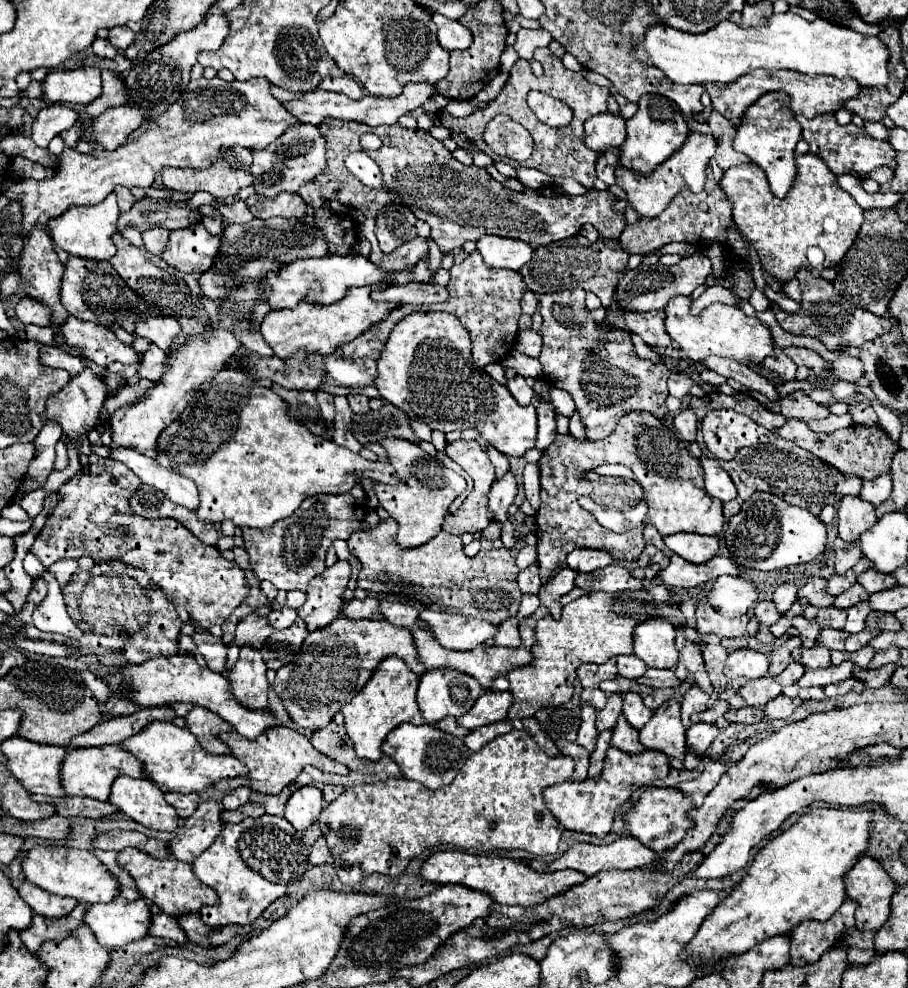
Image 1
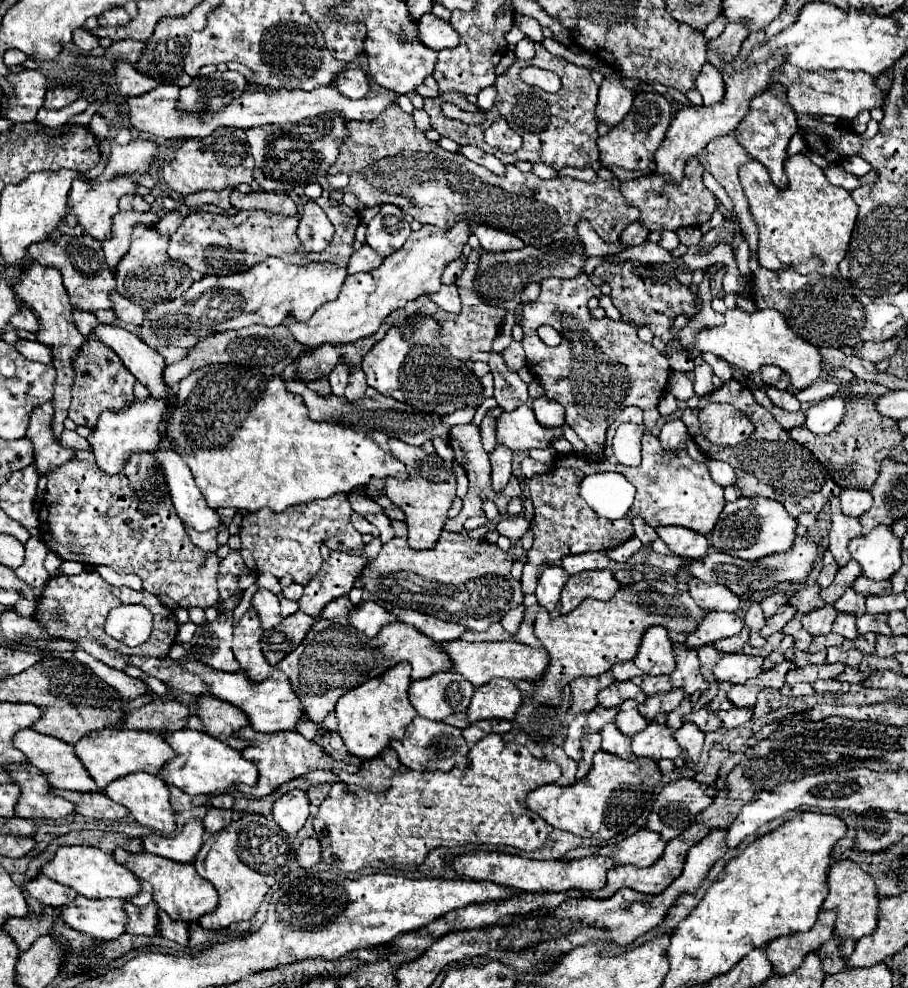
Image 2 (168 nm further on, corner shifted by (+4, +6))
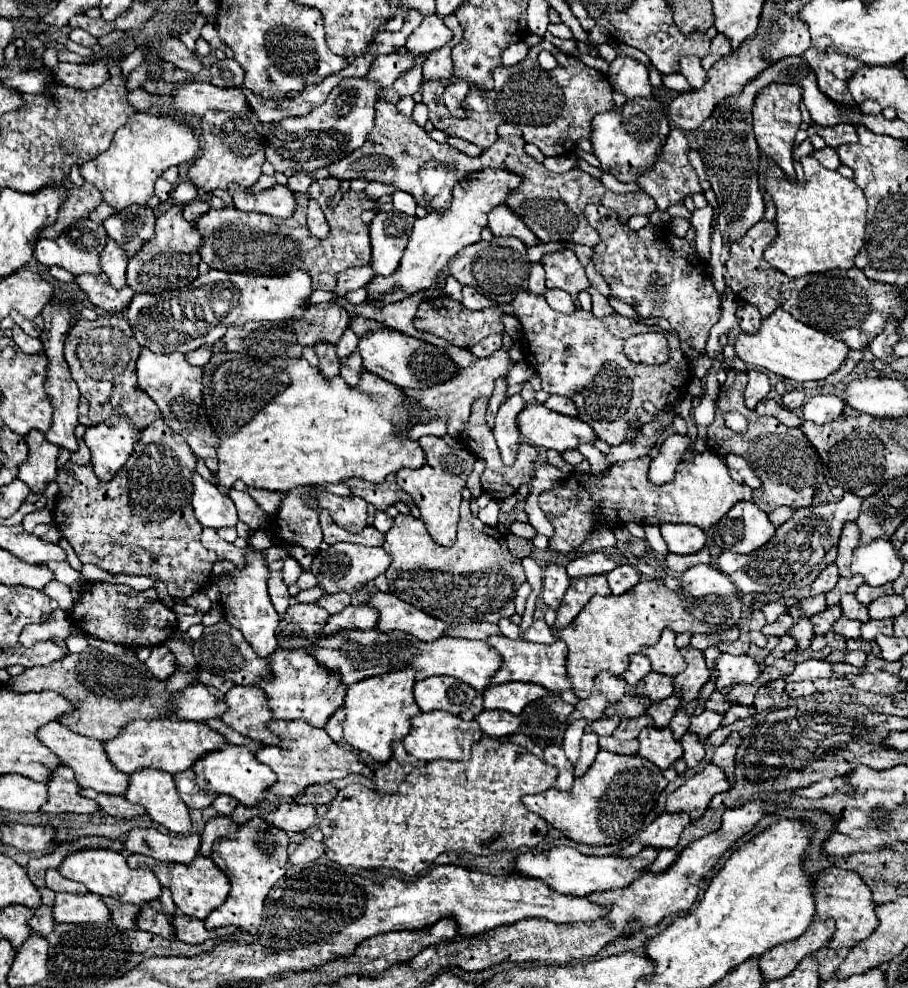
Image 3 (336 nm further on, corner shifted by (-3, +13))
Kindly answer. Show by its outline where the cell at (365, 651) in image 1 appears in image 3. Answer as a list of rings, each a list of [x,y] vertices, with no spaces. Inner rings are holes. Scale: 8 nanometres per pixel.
[[[343,630],[339,634],[331,634],[321,638],[311,646],[315,658],[329,670],[339,670],[343,674],[343,684],[353,684],[363,678],[371,678],[377,674],[413,668],[417,672],[417,680],[429,676],[453,676],[471,684],[477,692],[483,692],[491,674],[499,670],[499,654],[487,646],[485,640],[465,640],[443,636],[433,642],[421,642],[411,634],[403,632],[379,632],[379,630]]]

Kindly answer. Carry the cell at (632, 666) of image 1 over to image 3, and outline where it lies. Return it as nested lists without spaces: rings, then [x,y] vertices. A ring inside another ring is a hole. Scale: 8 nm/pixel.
[[[635,654],[631,656],[631,662],[629,662],[629,668],[623,672],[623,680],[629,684],[629,686],[635,686],[639,684],[647,674],[651,672],[651,662],[645,654]]]

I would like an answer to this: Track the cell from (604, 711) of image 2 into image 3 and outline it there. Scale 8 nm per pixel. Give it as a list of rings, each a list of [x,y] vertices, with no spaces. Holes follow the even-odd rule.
[[[613,716],[613,718],[599,718],[599,720],[593,720],[587,724],[587,732],[595,732],[597,736],[611,736],[615,732],[615,728],[619,726],[619,718]]]

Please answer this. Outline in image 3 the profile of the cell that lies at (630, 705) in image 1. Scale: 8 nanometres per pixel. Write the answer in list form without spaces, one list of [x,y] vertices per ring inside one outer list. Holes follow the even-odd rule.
[[[639,716],[639,718],[633,718],[633,720],[623,720],[617,726],[617,730],[613,732],[613,738],[617,738],[617,740],[633,740],[633,738],[637,738],[639,730],[645,728],[645,726],[653,726],[649,716]]]

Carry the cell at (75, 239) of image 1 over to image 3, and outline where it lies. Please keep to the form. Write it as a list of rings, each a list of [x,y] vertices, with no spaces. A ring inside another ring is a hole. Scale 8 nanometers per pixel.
[[[135,112],[125,126],[121,126],[111,146],[101,152],[91,162],[81,166],[81,176],[95,184],[101,192],[105,202],[109,202],[117,212],[125,210],[133,202],[143,202],[147,206],[149,198],[153,196],[155,180],[169,168],[189,162],[199,152],[199,140],[193,134],[193,128],[187,122],[181,122],[173,116],[165,114],[145,114]]]

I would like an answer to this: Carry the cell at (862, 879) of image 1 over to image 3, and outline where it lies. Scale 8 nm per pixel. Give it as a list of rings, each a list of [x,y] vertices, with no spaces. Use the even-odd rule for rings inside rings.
[[[827,868],[815,878],[815,920],[835,920],[833,940],[827,944],[829,948],[853,948],[861,940],[865,940],[877,928],[875,904],[871,900],[871,890],[863,884],[859,874],[841,868]]]

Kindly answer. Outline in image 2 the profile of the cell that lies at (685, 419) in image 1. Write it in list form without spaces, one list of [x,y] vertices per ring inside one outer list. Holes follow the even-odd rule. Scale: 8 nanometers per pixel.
[[[672,417],[664,423],[662,433],[658,435],[662,447],[672,449],[672,451],[680,451],[686,447],[686,439],[688,439],[688,429],[684,425],[684,421],[680,417]]]

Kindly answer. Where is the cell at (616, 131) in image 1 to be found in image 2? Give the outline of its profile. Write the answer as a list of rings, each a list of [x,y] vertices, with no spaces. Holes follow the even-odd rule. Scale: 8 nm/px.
[[[612,71],[612,75],[608,79],[604,79],[602,87],[600,87],[600,97],[598,97],[598,105],[596,105],[596,117],[600,123],[606,123],[608,127],[618,125],[624,115],[630,111],[632,107],[632,91],[622,87],[618,81],[620,73]]]

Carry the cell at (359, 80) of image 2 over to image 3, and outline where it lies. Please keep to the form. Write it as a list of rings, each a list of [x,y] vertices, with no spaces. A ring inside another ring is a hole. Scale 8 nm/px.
[[[383,54],[383,56],[375,58],[375,62],[371,64],[367,80],[373,80],[373,82],[389,88],[395,82],[395,78],[399,78],[399,74],[411,70],[411,66],[415,66],[415,58],[411,58],[409,54]]]

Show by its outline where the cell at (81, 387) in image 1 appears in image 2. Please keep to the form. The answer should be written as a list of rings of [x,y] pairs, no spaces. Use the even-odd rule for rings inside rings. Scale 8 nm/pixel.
[[[48,401],[36,407],[36,411],[32,411],[30,427],[26,431],[26,437],[34,443],[36,465],[40,475],[52,473],[58,465],[74,457],[74,449],[70,447],[64,449],[60,439],[52,433],[52,417],[54,417],[54,409],[52,409],[52,403]]]

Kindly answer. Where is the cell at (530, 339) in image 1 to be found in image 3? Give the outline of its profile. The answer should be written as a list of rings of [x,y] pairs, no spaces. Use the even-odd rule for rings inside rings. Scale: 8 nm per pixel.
[[[507,334],[507,338],[503,340],[503,348],[501,350],[497,350],[489,358],[475,358],[471,362],[471,366],[459,368],[459,374],[455,374],[451,380],[447,380],[447,382],[443,382],[439,386],[431,386],[431,388],[423,388],[423,390],[407,390],[407,394],[411,398],[415,398],[415,400],[419,398],[417,402],[423,404],[421,408],[425,408],[425,410],[421,410],[421,412],[425,412],[425,414],[421,414],[423,416],[421,424],[427,422],[427,420],[431,420],[431,418],[435,418],[435,416],[445,416],[447,418],[447,424],[449,424],[449,428],[447,428],[449,436],[459,436],[463,432],[463,426],[467,424],[467,418],[469,418],[469,410],[471,410],[473,400],[479,398],[479,396],[489,398],[493,394],[495,380],[499,376],[505,376],[509,372],[511,360],[509,360],[509,352],[507,350],[509,350],[511,342],[513,342],[511,336]]]

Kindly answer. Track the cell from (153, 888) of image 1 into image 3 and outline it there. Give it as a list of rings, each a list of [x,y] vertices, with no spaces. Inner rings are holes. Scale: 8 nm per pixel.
[[[131,854],[131,856],[127,856],[127,864],[131,868],[139,868],[139,866],[151,868],[151,872],[157,876],[161,886],[171,890],[175,906],[183,914],[199,918],[199,920],[205,920],[229,896],[229,878],[215,866],[215,862],[211,858],[205,858],[205,856],[197,856],[191,864],[167,864],[167,862],[159,862],[155,858],[149,858],[149,856]]]

